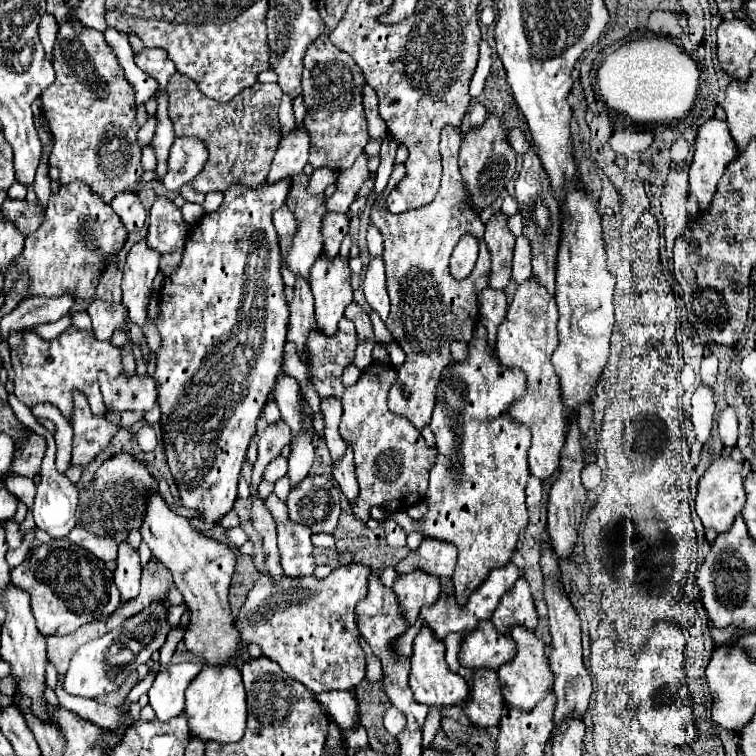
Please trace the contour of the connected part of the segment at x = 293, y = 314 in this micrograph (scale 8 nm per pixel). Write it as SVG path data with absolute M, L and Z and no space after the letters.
M304 276L296 278L294 284L294 300L290 302L290 324L288 324L288 340L296 342L300 360L306 362L306 334L310 328L314 328L316 318L314 318L314 298L312 290L306 282Z

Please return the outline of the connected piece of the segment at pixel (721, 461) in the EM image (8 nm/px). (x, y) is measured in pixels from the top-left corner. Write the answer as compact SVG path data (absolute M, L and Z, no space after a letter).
M718 458L714 460L704 476L698 482L698 494L696 494L696 514L702 520L704 528L712 528L716 532L726 532L736 514L742 510L746 502L744 486L742 486L742 462L736 462L732 458Z

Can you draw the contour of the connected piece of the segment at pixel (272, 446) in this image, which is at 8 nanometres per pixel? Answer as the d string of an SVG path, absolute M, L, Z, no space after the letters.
M282 418L274 424L260 424L258 426L258 460L254 462L254 470L252 470L252 482L250 482L250 490L254 492L258 482L262 480L262 472L264 472L264 466L280 456L280 450L284 446L290 444L290 438L292 438L292 430L288 428L288 424L282 422Z

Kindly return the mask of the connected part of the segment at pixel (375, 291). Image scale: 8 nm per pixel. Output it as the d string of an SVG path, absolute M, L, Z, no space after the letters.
M370 258L370 264L366 268L364 276L364 296L366 302L380 314L380 318L386 322L388 320L388 294L386 294L386 282L384 282L384 262L382 258Z

